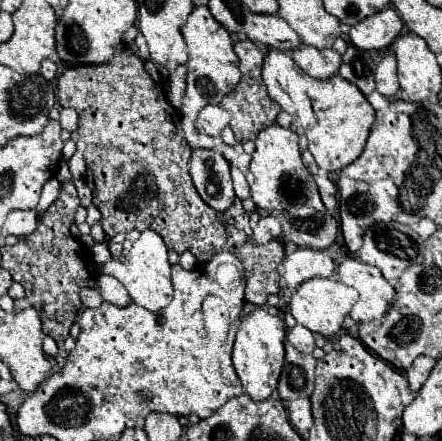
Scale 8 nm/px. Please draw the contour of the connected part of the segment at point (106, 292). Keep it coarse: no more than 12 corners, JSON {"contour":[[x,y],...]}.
{"contour":[[114,276],[96,282],[102,298],[114,306],[126,306],[130,294]]}

